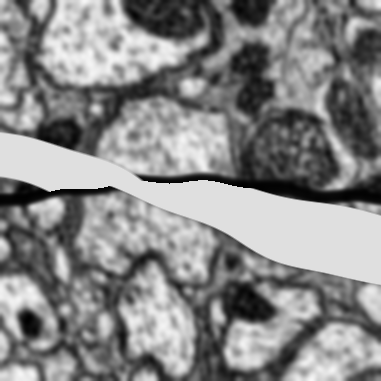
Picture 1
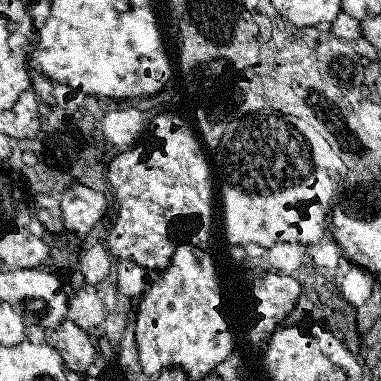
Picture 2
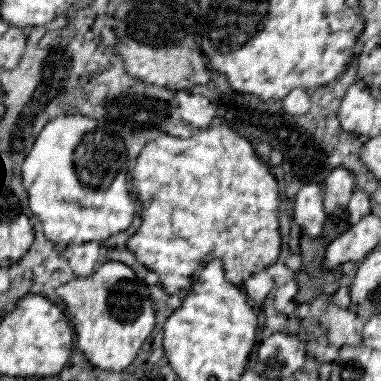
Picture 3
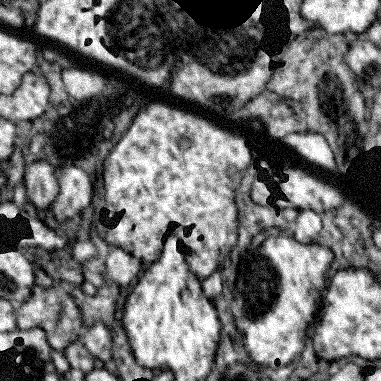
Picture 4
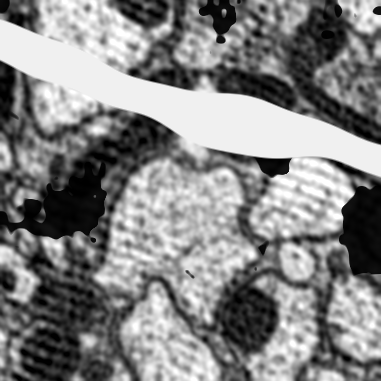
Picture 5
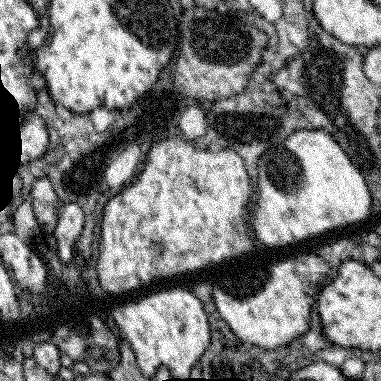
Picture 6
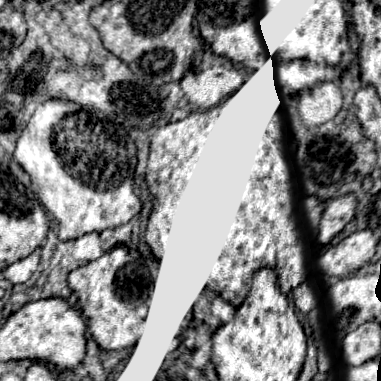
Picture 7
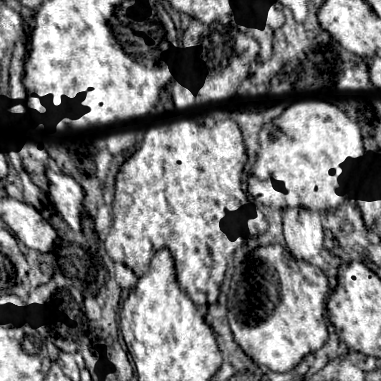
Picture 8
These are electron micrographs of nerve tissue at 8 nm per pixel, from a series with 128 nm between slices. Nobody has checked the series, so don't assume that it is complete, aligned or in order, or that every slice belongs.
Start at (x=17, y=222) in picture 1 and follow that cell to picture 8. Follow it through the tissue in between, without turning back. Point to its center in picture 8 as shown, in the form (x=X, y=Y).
(x=34, y=157)

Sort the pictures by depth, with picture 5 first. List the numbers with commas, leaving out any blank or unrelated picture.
5, 8, 6, 3, 4, 7, 2, 1

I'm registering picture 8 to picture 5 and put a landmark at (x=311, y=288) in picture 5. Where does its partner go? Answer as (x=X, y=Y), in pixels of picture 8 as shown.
(x=317, y=267)

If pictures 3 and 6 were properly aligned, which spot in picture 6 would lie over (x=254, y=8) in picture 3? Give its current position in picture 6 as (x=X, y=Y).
(x=130, y=3)

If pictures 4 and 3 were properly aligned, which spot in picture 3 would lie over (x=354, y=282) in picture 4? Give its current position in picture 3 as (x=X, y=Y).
(x=40, y=315)

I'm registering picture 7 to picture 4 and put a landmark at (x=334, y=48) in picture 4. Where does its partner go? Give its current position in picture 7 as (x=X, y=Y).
(x=33, y=18)

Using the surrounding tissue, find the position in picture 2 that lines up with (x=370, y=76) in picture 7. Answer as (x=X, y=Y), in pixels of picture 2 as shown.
(x=19, y=83)

